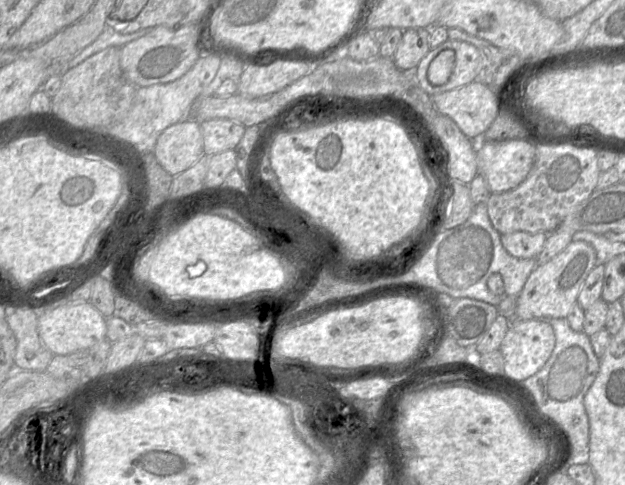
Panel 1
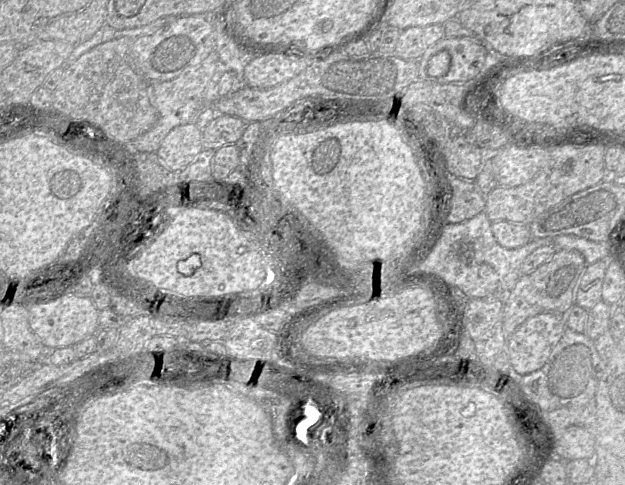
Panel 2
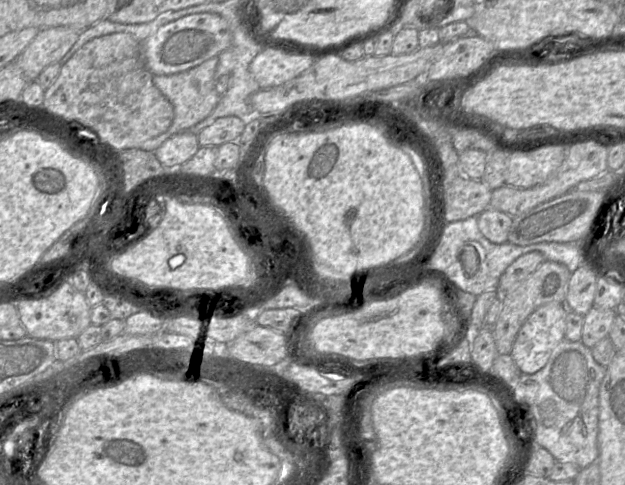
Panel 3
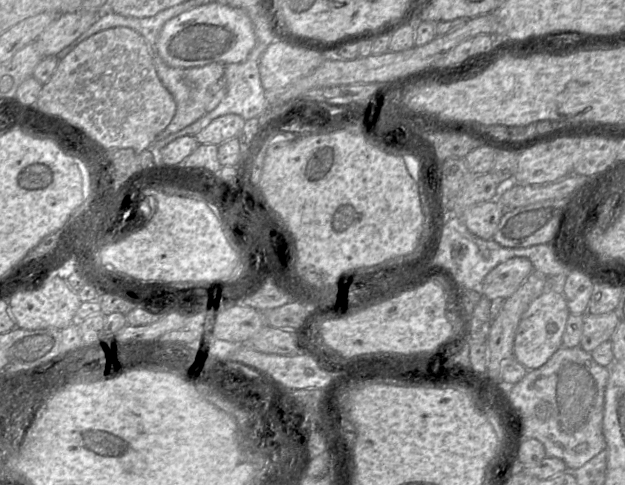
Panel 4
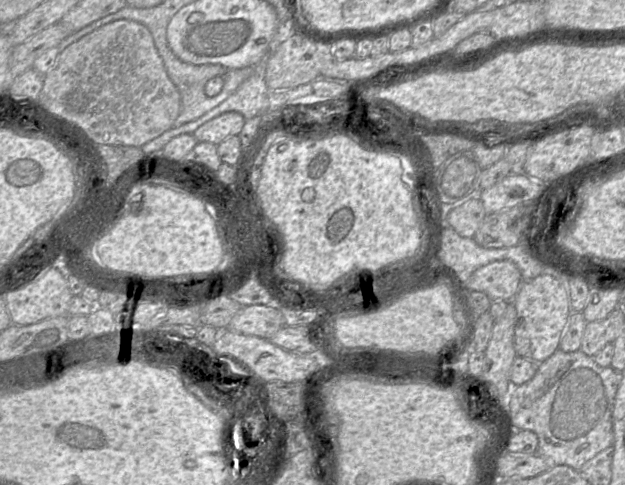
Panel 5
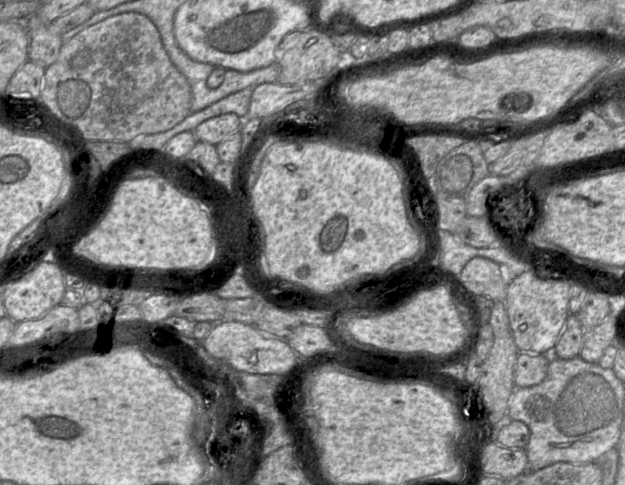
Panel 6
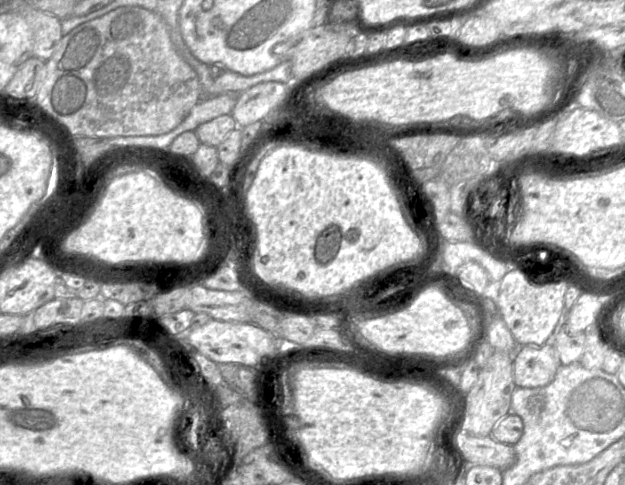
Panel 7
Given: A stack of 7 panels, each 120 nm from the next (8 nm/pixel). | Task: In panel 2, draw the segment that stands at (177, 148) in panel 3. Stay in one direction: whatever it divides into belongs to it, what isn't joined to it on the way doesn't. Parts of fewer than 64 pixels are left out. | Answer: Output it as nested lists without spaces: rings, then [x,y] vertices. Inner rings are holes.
[[[195,123],[174,127],[163,139],[157,155],[171,171],[180,171],[189,165],[204,149],[201,131]]]

